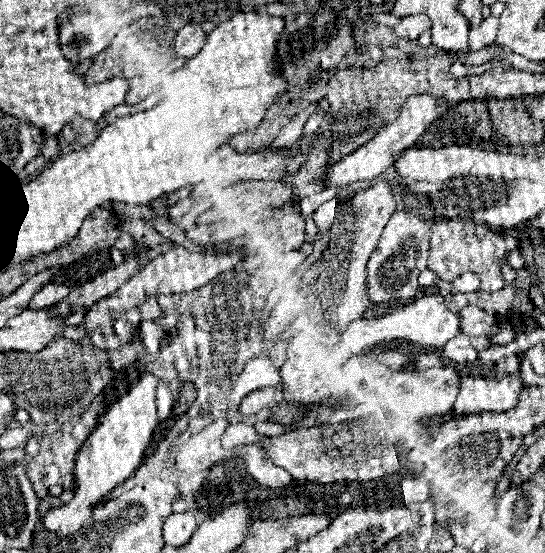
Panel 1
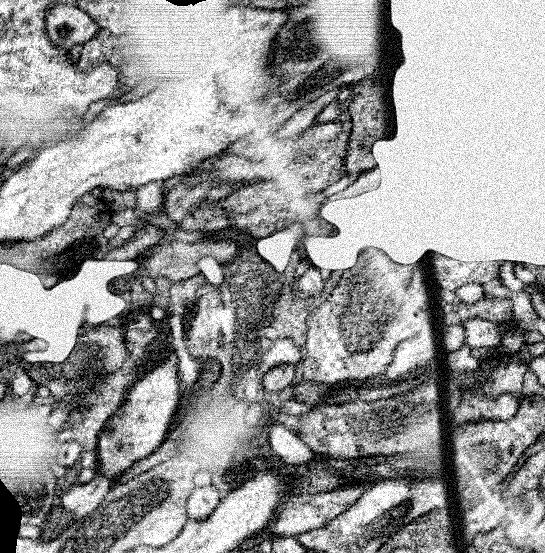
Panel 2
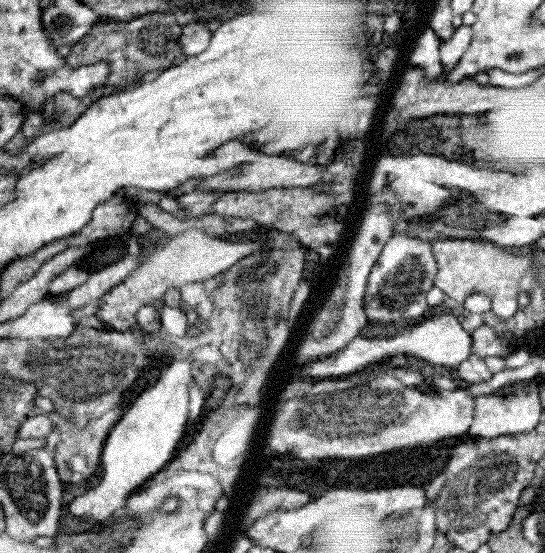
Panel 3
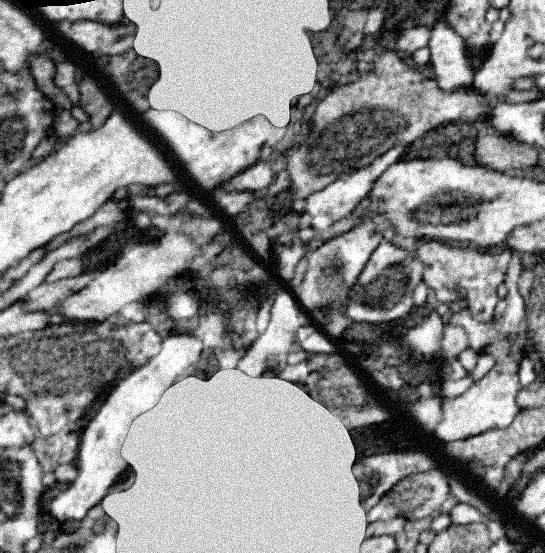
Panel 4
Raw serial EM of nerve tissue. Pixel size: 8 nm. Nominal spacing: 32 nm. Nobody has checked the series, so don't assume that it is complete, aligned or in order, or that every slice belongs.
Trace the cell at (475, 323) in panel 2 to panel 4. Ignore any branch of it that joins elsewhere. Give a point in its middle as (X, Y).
(455, 340)

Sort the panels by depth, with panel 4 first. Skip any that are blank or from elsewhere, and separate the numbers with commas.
4, 3, 1, 2

